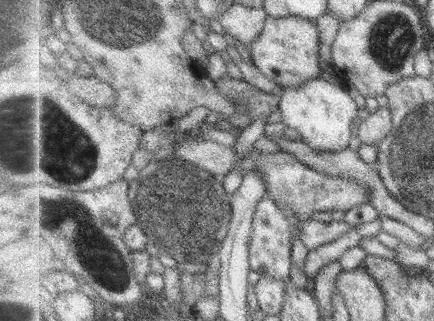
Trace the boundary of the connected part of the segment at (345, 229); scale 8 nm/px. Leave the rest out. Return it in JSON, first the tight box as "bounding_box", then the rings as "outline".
{"bounding_box":[295,218,355,251],"outline":[[[305,218],[302,227],[295,229],[295,238],[302,238],[304,244],[310,248],[310,251],[314,251],[340,239],[342,235],[350,233],[352,229],[355,229],[355,227],[352,224],[348,224],[346,220],[333,220],[326,223]]]}

